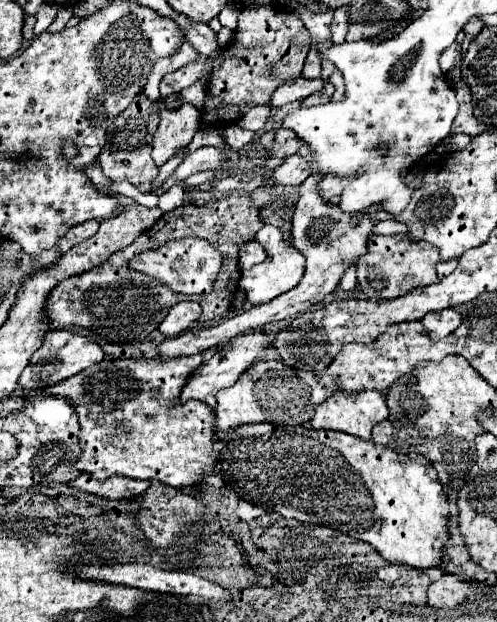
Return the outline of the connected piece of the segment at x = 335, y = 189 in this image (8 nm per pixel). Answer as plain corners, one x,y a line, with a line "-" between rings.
334,174
320,180
320,190
324,192
324,198
340,196
342,190
344,190
344,186
346,186
346,178
334,178

